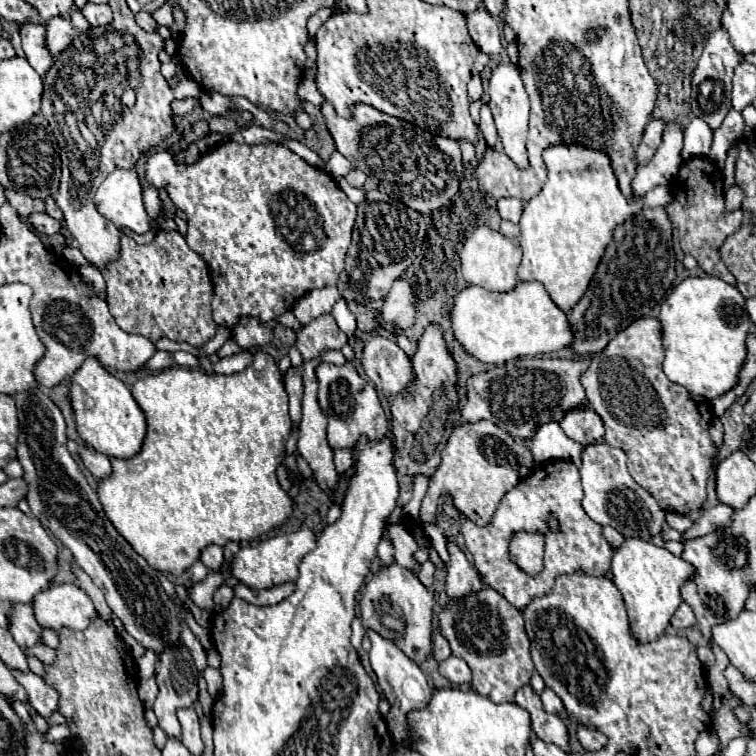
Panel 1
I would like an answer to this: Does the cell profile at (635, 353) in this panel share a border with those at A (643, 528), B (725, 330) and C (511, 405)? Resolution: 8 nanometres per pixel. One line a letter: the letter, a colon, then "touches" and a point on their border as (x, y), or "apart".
A: touches (632, 477)
B: touches (666, 375)
C: touches (582, 384)

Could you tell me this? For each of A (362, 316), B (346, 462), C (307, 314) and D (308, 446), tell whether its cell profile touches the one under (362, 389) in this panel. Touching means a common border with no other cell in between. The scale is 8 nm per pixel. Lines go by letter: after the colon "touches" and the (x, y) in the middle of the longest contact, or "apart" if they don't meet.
A: apart
B: touches (343, 447)
C: apart
D: touches (320, 404)

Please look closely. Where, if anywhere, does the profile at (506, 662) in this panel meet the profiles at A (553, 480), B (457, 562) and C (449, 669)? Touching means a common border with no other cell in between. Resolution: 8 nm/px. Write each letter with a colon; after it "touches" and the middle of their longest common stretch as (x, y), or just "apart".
A: touches (503, 596)
B: touches (468, 594)
C: touches (466, 663)

